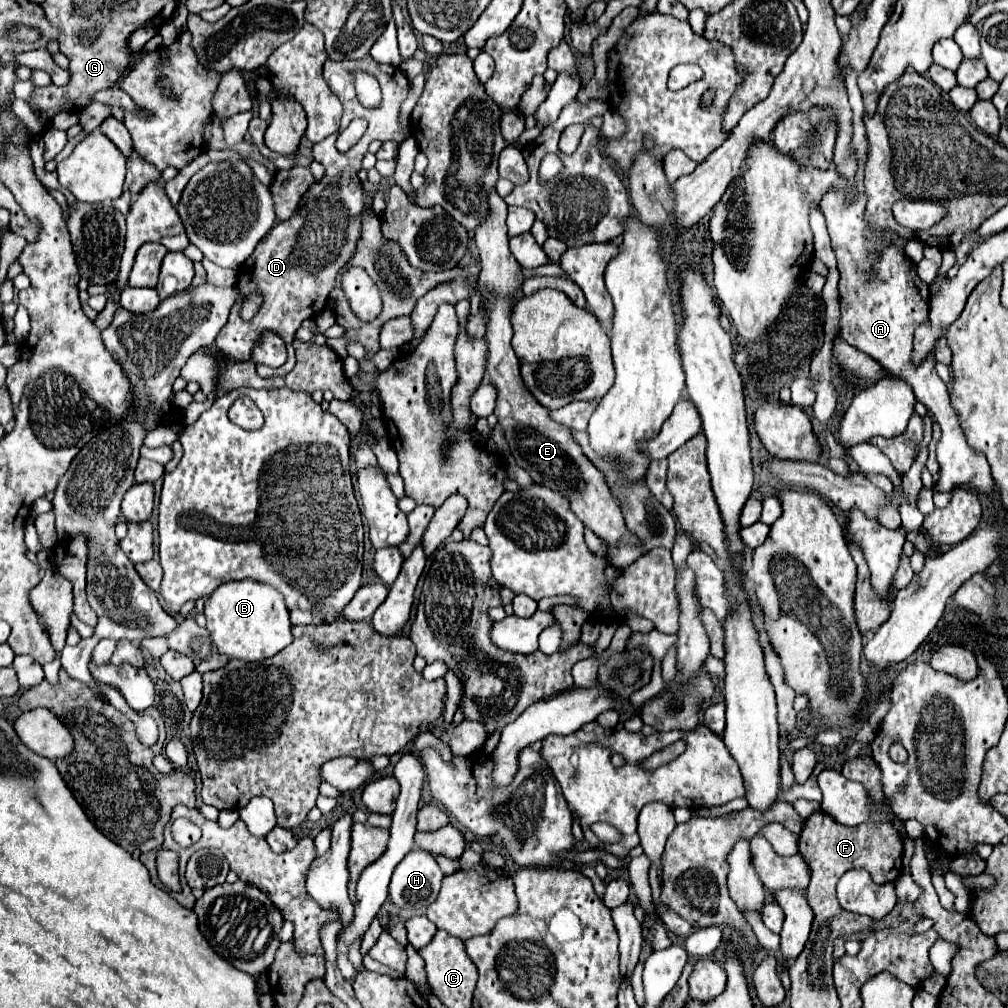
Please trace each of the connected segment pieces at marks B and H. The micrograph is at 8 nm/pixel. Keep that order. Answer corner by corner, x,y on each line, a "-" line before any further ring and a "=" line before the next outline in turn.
230,581
220,585
204,605
206,629
216,645
216,649
230,659
244,661
262,661
286,645
292,643
292,625
288,617
288,609
278,591
270,585
262,585
256,581
=
410,851
396,867
390,881
390,899
406,911
424,911
436,901
444,873
432,853

